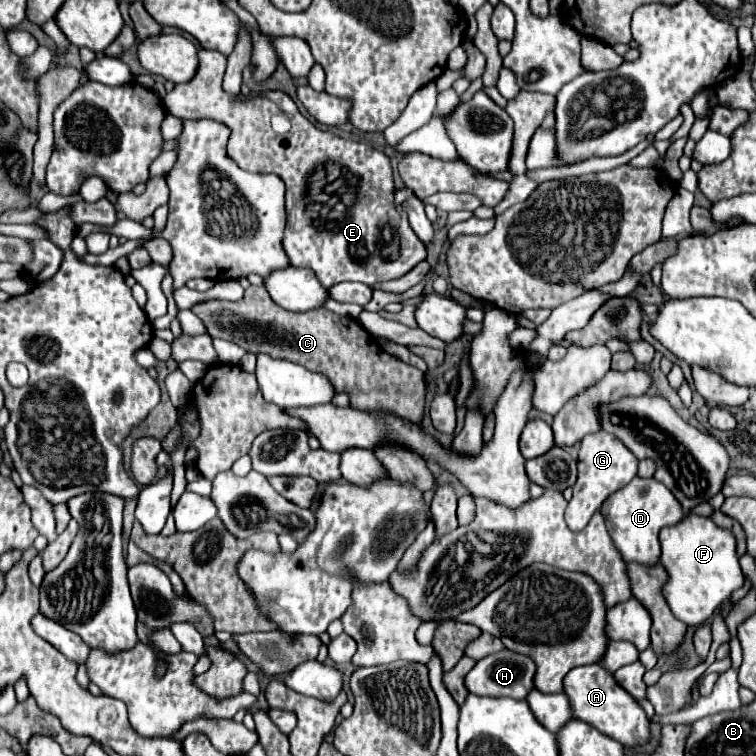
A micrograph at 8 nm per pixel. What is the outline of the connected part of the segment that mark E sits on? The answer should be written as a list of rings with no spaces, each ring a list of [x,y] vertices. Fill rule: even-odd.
[[[201,49],[201,51],[199,51],[199,71],[197,71],[197,75],[195,75],[189,83],[175,85],[175,89],[163,97],[165,109],[167,109],[169,113],[181,117],[181,119],[205,119],[205,117],[209,117],[209,119],[217,119],[217,121],[225,123],[225,125],[231,129],[231,139],[229,139],[229,147],[227,147],[229,157],[231,157],[241,169],[251,171],[251,173],[275,173],[275,175],[279,175],[279,177],[285,181],[285,187],[287,187],[287,193],[285,193],[285,199],[287,199],[287,201],[285,201],[287,227],[285,227],[283,247],[285,247],[285,251],[287,251],[287,255],[289,255],[289,259],[291,259],[293,265],[313,269],[313,271],[317,273],[319,281],[329,289],[329,287],[333,287],[335,283],[341,283],[341,281],[359,281],[359,283],[365,283],[365,285],[375,285],[375,283],[381,283],[381,281],[391,281],[391,279],[403,277],[403,275],[409,273],[417,263],[421,263],[421,261],[427,257],[427,247],[419,241],[417,233],[413,233],[413,229],[409,227],[409,223],[407,223],[405,215],[401,213],[401,209],[393,205],[393,177],[391,177],[391,165],[389,165],[389,159],[387,159],[385,153],[381,153],[381,151],[377,151],[377,149],[373,149],[373,147],[369,147],[369,145],[365,145],[365,143],[357,143],[357,141],[351,141],[351,139],[343,139],[343,137],[339,137],[339,135],[333,135],[333,133],[327,133],[327,131],[317,129],[307,117],[301,115],[301,111],[297,109],[295,101],[293,101],[287,93],[283,93],[283,91],[265,91],[265,93],[253,95],[253,97],[241,97],[241,95],[239,95],[239,97],[229,97],[229,93],[225,93],[225,89],[223,89],[225,67],[227,67],[227,57],[225,57],[225,55],[221,55],[219,51]],[[275,115],[283,115],[283,117],[289,119],[291,127],[289,127],[287,133],[277,133],[277,131],[273,129],[273,123],[271,123],[271,121],[273,121]],[[389,217],[397,217],[397,219],[393,221],[393,229],[395,229],[395,233],[397,233],[397,237],[399,237],[399,255],[397,255],[395,259],[385,257],[385,255],[383,255],[383,247],[381,247],[383,227],[389,227],[389,223],[391,223]],[[323,231],[327,231],[329,237],[323,237]]]

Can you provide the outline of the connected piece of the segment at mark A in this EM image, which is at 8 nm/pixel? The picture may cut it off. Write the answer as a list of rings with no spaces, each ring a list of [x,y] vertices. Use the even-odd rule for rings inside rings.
[[[585,665],[585,667],[575,667],[563,681],[565,693],[571,701],[573,715],[575,719],[581,719],[589,725],[593,725],[597,731],[607,733],[607,737],[617,739],[625,747],[641,747],[649,743],[651,739],[651,721],[645,715],[643,707],[617,685],[615,677],[605,671],[603,665]]]

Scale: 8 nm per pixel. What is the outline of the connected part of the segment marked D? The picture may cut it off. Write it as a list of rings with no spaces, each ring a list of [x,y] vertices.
[[[635,477],[629,485],[609,495],[607,501],[601,505],[601,513],[607,521],[607,531],[613,539],[613,545],[617,547],[621,557],[625,561],[643,565],[655,565],[661,557],[659,531],[663,527],[677,525],[685,517],[679,501],[665,485],[661,485],[655,479],[641,479],[641,477]]]

